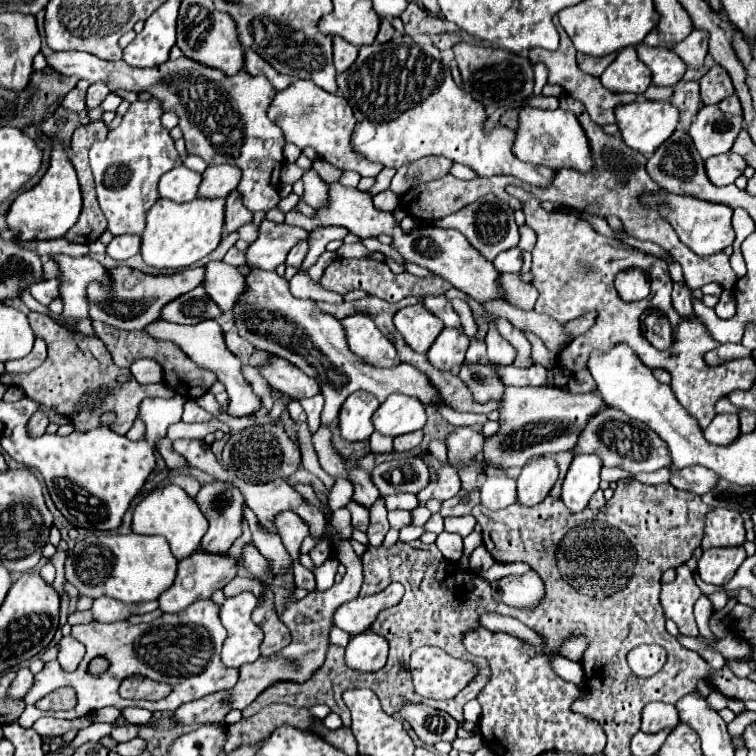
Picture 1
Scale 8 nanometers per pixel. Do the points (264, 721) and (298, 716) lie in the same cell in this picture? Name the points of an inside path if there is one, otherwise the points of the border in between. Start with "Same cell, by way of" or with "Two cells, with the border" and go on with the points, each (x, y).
Same cell, by way of (281, 717)

